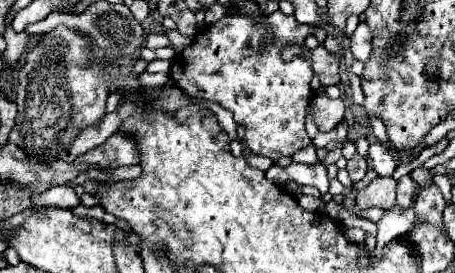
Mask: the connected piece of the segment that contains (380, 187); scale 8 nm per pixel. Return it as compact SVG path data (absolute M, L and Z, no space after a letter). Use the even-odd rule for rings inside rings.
M378 177L368 187L358 191L358 207L382 207L392 209L396 205L396 181L392 177Z

